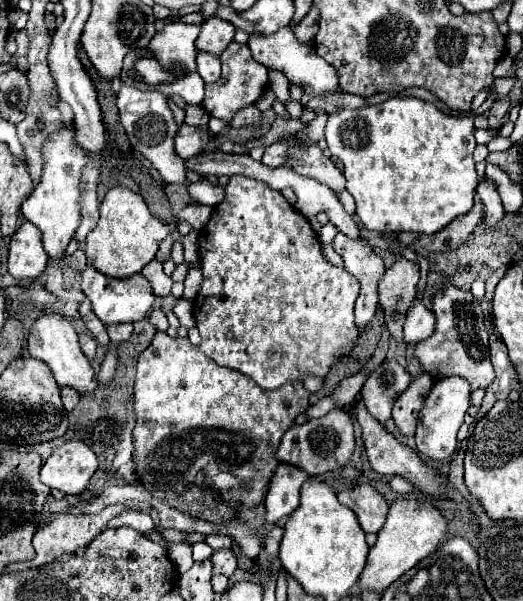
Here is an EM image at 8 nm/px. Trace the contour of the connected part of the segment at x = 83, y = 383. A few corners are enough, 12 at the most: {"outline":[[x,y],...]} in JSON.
{"outline":[[41,316],[27,338],[59,386],[91,394],[95,370],[67,318]]}

